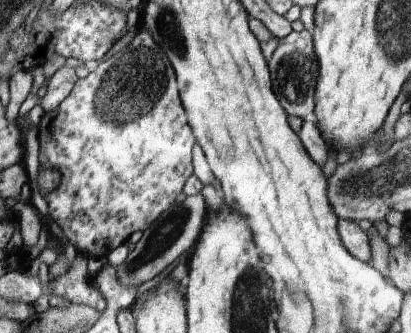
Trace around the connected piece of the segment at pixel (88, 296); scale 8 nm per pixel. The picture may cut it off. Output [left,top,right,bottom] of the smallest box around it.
[50,255,107,311]

